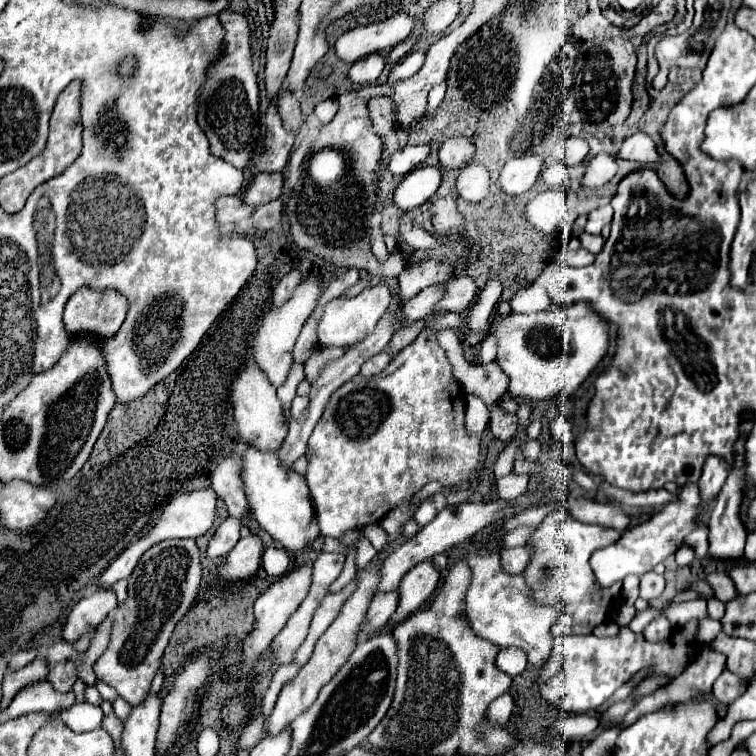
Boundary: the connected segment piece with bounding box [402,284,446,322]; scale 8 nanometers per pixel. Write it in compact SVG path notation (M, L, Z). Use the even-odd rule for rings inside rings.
M436 284L436 286L424 288L414 298L404 302L404 306L402 306L404 318L410 320L410 322L424 320L426 316L430 316L434 312L434 306L442 300L444 294L446 294L446 286L444 284Z

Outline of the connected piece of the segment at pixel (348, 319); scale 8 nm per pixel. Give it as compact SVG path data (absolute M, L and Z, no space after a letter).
M384 284L378 286L370 286L366 290L362 290L358 296L354 298L334 298L324 306L324 312L318 320L316 332L318 332L318 346L322 348L332 348L332 346L348 346L348 344L356 344L354 340L362 340L366 338L366 334L372 334L376 322L380 320L380 316L388 310L392 300L390 290Z

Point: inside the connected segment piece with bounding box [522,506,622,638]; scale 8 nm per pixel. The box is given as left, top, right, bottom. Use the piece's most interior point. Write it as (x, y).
(559, 575)

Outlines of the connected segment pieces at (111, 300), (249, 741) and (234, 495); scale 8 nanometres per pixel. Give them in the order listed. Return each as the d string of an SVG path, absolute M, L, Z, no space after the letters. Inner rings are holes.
M80 288L66 304L64 326L70 336L92 334L98 338L112 338L126 318L126 298L116 290L98 292Z
M262 712L258 714L258 718L254 722L250 722L248 728L244 728L244 732L240 734L240 740L238 740L238 750L242 748L252 748L254 744L258 744L262 740Z
M232 454L230 458L224 458L218 468L212 474L212 488L216 494L226 502L228 514L244 518L248 514L248 502L242 490L242 480L240 480L240 454Z

